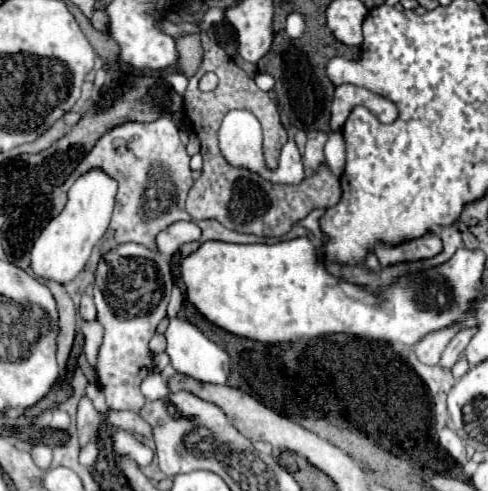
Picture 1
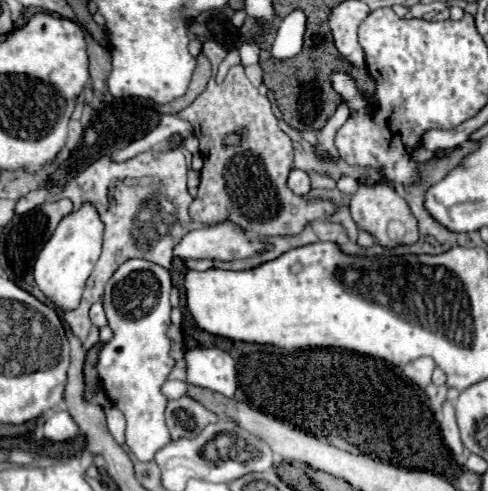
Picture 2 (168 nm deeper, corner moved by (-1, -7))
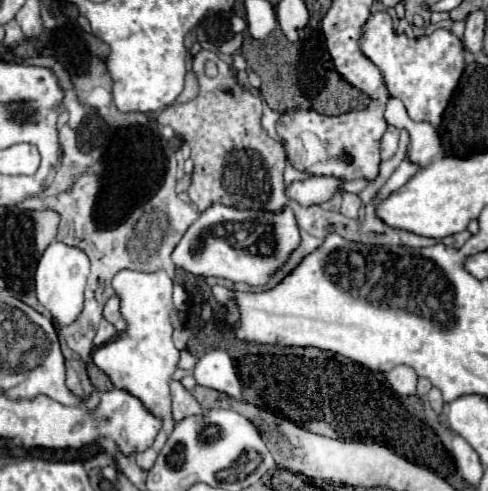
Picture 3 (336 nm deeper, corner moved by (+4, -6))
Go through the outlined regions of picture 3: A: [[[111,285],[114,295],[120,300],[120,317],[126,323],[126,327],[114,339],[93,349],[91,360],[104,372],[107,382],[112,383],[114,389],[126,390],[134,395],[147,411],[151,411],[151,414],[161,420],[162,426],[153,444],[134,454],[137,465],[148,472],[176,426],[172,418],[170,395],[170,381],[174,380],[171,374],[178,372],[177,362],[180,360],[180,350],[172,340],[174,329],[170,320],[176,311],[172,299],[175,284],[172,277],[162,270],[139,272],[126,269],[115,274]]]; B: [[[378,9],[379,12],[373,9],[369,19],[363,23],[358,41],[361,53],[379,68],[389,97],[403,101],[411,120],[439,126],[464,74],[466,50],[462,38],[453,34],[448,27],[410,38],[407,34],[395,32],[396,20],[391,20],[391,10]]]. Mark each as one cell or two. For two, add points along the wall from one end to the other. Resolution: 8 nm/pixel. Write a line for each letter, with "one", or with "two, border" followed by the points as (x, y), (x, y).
A: one
B: one

